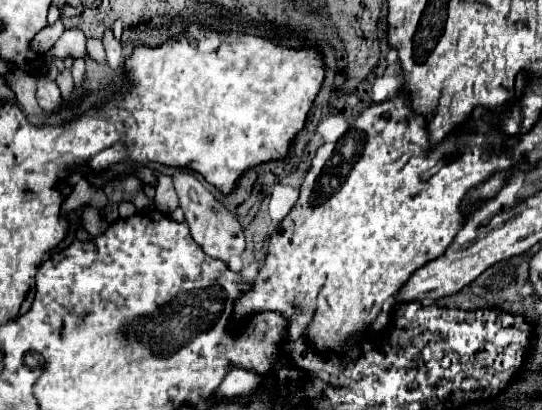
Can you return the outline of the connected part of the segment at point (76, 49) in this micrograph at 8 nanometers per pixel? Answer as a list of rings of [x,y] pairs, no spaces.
[[[79,28],[65,30],[63,36],[55,42],[55,46],[43,54],[43,60],[49,64],[53,58],[65,60],[67,56],[81,60],[87,58],[87,38]]]

